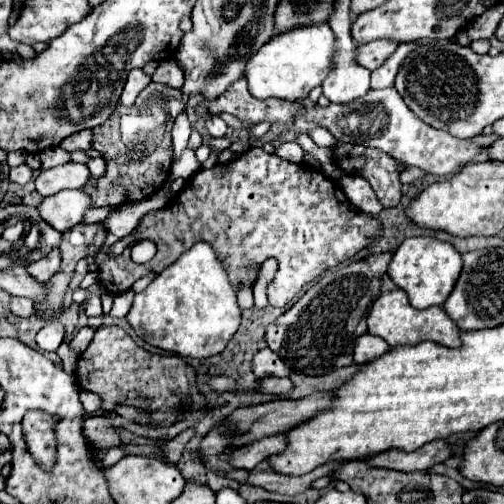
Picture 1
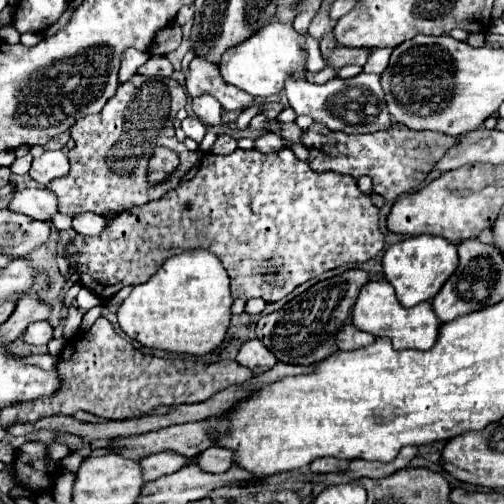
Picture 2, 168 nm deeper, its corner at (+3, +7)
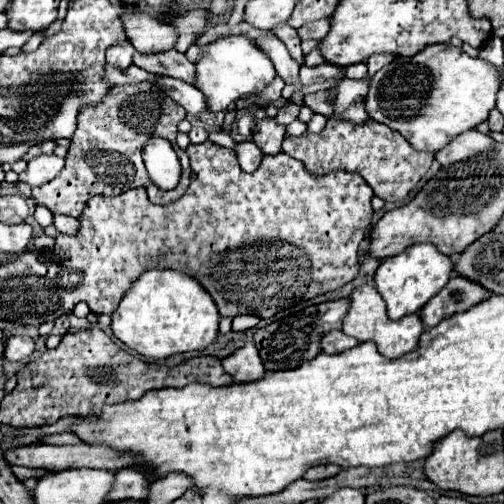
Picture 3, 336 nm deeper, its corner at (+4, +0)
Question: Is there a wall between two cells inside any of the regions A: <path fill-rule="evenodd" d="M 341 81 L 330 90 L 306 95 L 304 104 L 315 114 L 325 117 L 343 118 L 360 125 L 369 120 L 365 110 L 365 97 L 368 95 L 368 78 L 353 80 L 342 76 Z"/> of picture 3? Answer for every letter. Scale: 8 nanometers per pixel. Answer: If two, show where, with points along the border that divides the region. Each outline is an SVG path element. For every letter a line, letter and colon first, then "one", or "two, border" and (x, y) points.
A: two, border (330, 90), (330, 107), (333, 110), (331, 116)

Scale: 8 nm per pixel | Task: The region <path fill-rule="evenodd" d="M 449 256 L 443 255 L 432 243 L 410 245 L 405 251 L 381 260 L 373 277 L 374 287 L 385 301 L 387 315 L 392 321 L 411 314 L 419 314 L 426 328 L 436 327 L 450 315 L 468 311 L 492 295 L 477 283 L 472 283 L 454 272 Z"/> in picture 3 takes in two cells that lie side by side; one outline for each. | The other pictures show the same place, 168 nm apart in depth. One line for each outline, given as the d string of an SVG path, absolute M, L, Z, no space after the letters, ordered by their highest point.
M432 243L410 245L405 251L381 260L373 277L374 287L385 301L387 315L392 321L411 314L419 314L422 307L437 295L454 274L454 264L449 256L443 255Z
M454 273L445 287L425 303L419 311L419 317L426 328L436 327L443 319L468 311L491 295L491 292L479 284L472 283Z

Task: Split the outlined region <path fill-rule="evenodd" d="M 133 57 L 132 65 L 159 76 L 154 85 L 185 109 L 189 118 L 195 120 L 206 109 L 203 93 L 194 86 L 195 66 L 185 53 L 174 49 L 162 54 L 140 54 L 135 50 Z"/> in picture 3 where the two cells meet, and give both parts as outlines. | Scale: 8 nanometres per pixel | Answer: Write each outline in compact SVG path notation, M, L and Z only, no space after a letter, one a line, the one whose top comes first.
M174 49L162 54L140 54L135 50L133 57L132 65L145 69L149 74L174 77L189 84L195 82L195 66L185 53Z
M160 76L154 85L160 87L168 97L187 111L189 118L195 120L206 109L205 97L194 84L180 81L174 77Z

